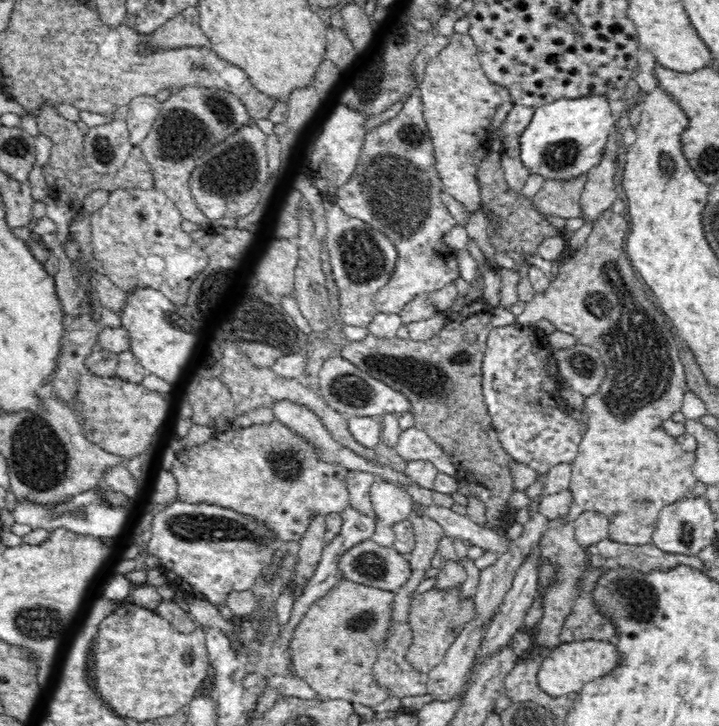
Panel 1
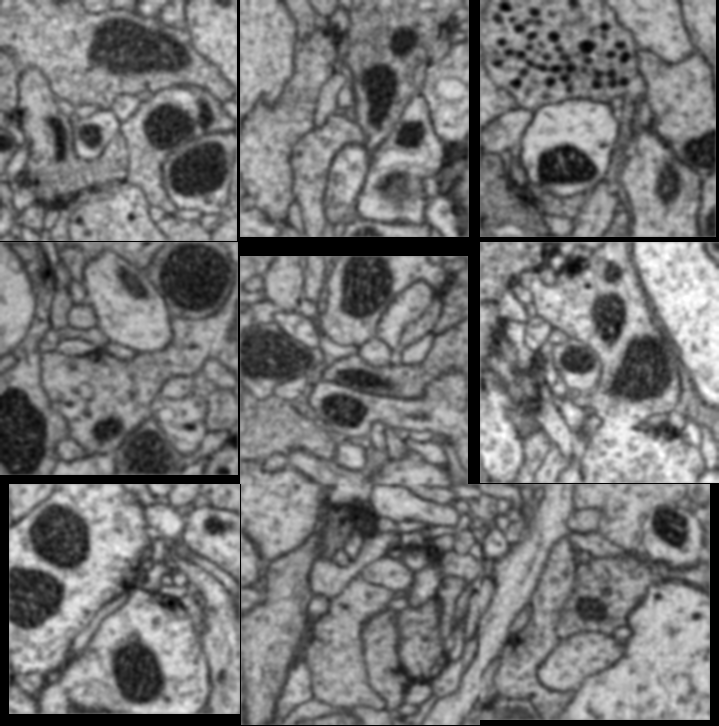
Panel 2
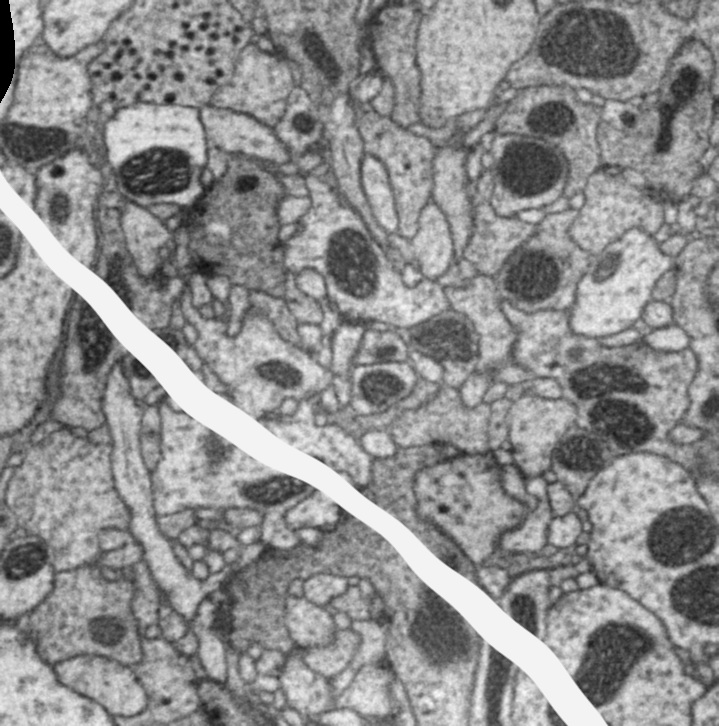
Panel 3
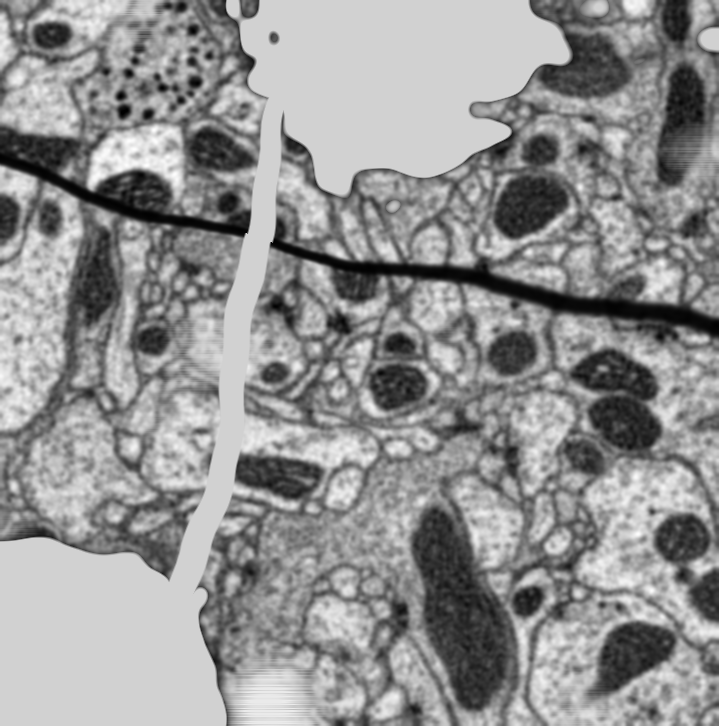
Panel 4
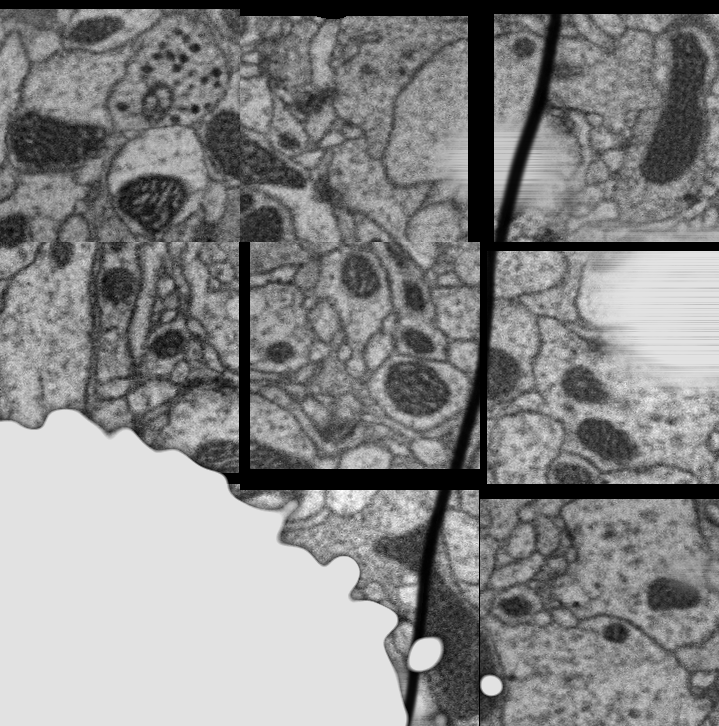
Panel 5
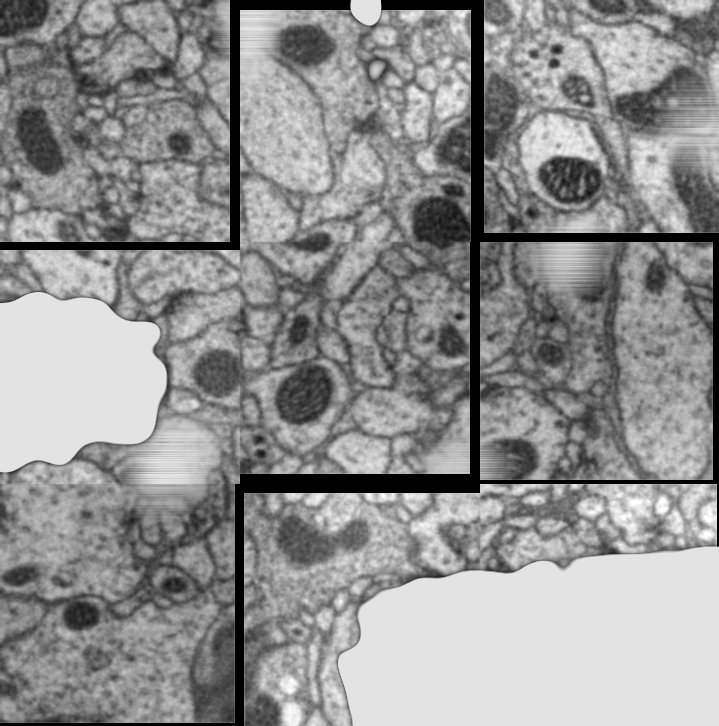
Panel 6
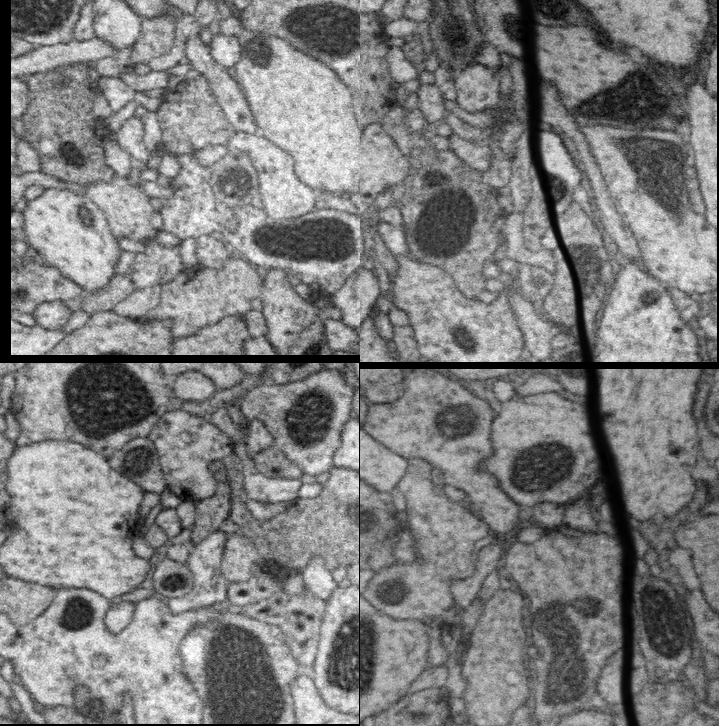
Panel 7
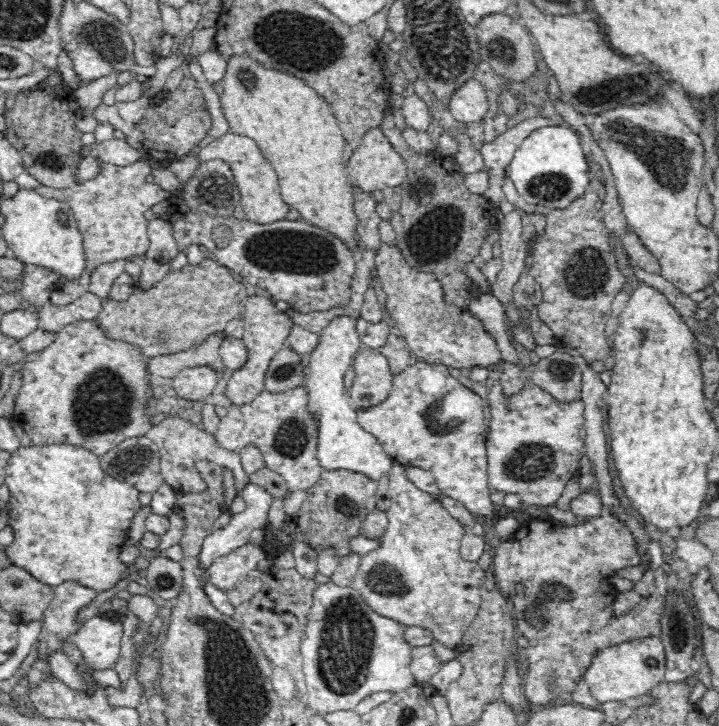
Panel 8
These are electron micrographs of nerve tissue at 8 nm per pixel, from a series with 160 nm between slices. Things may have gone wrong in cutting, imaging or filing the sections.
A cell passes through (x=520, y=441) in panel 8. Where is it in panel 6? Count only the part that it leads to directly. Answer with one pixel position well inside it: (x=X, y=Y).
(x=506, y=445)

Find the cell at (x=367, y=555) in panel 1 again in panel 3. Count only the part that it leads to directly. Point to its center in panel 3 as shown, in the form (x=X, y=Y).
(x=322, y=590)

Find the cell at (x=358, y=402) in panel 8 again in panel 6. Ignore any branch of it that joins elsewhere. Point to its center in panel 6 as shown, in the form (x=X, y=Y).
(x=356, y=322)

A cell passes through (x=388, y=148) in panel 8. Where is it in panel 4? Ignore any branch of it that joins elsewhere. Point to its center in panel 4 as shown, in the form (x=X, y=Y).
(x=407, y=196)

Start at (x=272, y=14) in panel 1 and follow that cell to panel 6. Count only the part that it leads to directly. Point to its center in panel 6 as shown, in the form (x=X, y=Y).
(x=277, y=122)

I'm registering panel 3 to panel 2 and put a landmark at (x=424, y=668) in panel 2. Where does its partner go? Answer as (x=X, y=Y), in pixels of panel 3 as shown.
(x=286, y=679)

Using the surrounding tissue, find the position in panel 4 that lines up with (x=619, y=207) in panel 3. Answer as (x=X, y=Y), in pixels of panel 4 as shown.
(x=625, y=243)

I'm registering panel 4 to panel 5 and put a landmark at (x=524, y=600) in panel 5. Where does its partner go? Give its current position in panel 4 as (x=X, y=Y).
(x=547, y=581)

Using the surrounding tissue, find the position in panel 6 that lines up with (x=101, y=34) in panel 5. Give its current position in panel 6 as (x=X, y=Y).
(x=625, y=14)

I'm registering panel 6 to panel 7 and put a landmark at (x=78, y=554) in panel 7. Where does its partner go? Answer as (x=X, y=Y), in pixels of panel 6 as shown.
(x=71, y=552)

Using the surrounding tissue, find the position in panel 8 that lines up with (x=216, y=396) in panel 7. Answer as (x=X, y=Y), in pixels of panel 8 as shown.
(x=212, y=399)

